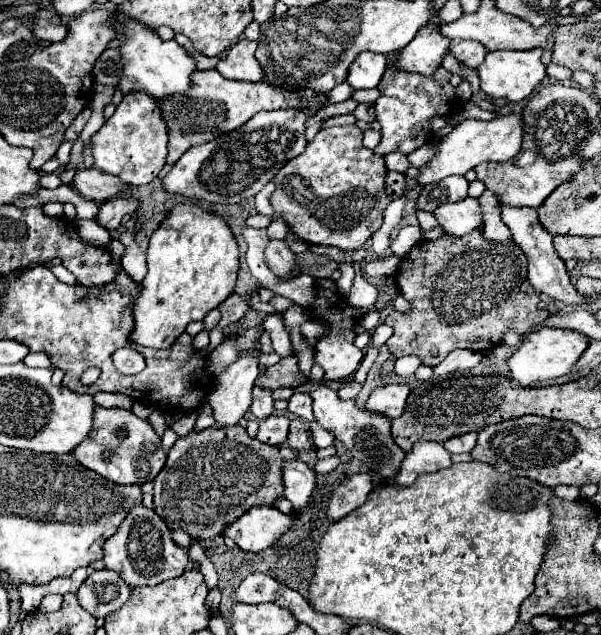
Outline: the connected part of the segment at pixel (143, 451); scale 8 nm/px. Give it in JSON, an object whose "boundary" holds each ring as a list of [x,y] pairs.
{"boundary":[[[96,407],[92,437],[80,443],[72,453],[76,461],[80,461],[84,467],[96,471],[98,475],[116,485],[140,485],[152,481],[166,461],[160,437],[154,433],[150,423],[136,417],[132,411],[104,407]]]}

